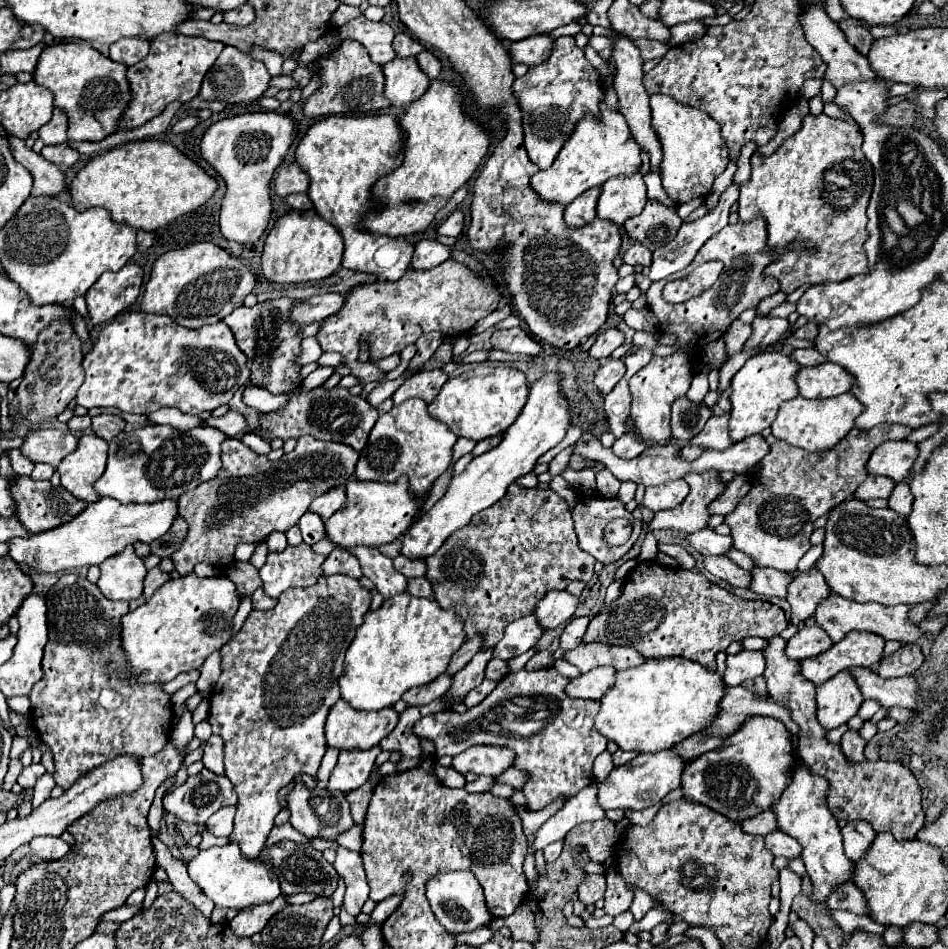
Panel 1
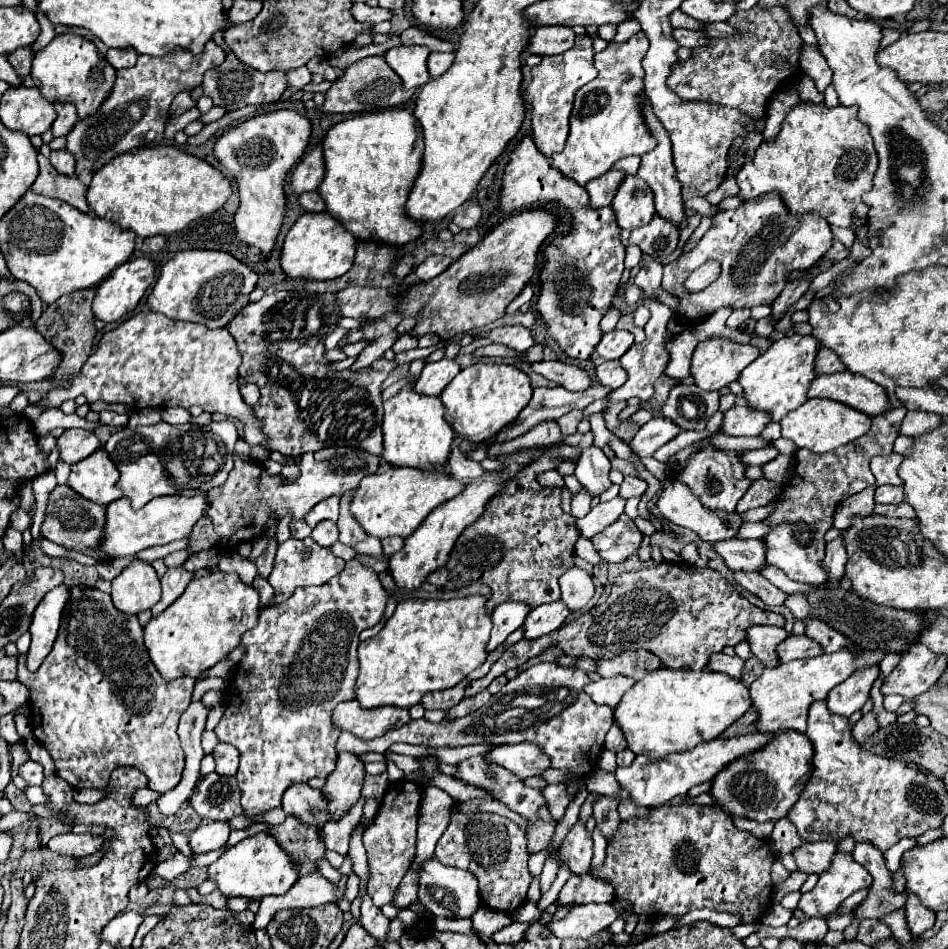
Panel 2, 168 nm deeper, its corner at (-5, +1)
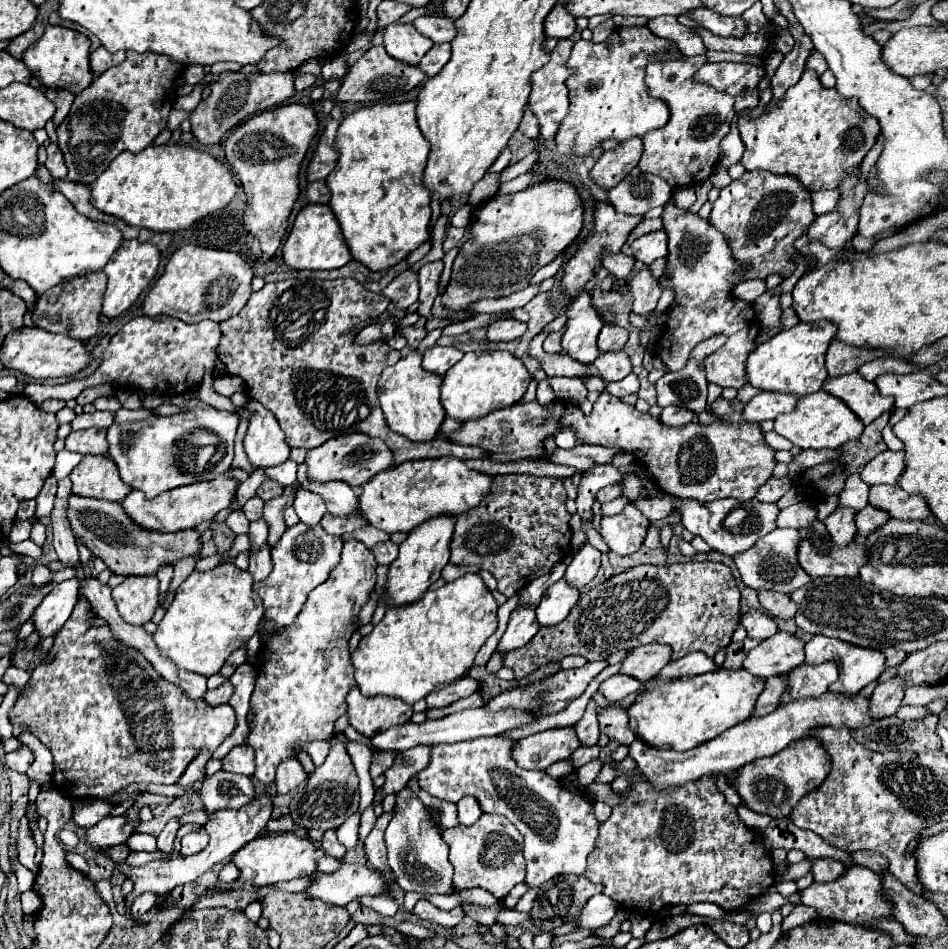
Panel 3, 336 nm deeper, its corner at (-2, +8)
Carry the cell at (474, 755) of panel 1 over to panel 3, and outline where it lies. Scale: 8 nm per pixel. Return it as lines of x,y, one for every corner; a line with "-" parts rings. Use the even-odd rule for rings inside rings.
573,727
547,729
519,739
513,747
513,759
525,769
547,769
561,759
569,759
579,745

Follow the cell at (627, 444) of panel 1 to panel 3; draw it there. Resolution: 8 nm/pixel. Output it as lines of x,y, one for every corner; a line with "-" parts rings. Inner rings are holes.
665,407
659,419
661,419
663,425
669,425
669,427
681,427
681,425
691,423
693,417
695,417
695,413
689,411
689,409
685,409
685,407

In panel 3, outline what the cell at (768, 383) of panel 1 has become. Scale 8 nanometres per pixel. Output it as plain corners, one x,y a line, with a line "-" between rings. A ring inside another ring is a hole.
831,321
815,323
797,323
791,329
783,329
779,335
759,345
747,359
747,379
751,385
763,391
785,391
805,397
821,389
827,379
825,371
825,353
829,343
837,333
837,325

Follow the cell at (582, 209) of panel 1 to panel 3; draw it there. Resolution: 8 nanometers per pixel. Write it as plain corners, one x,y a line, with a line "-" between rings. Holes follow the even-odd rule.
627,139
625,143
617,143
615,149
605,151
601,159
595,163
591,177
595,183
599,183
603,189
611,189
629,171
639,163
643,151
643,139

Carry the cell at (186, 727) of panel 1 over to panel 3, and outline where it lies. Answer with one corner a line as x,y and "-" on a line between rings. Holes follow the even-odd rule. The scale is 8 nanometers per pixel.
101,799
85,801
85,803
73,807
73,821
75,821
81,829
89,829
89,827
93,827
101,817
109,815
111,809
113,809
113,805
109,805
107,801
101,801

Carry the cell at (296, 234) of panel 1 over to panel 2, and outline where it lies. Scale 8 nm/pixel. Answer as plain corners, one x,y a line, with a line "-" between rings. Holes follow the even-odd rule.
306,212
302,214
294,226
288,230
282,246
280,266
290,278
304,280
332,280
346,274
354,260
354,244
356,238
342,228
338,220
334,220
328,212

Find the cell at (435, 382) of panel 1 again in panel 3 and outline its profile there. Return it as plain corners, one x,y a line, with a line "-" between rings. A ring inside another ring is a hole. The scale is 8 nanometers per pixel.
433,345
423,353
423,367
437,375
445,375
449,367
453,367
465,353
457,347
439,347

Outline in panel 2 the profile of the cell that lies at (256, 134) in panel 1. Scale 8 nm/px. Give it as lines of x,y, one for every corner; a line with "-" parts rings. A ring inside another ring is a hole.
276,110
254,116
236,128
230,128
214,142
216,160
230,172
240,190
240,206
234,214
238,238
250,246
270,252
282,226
286,196
284,180
296,160
304,154
310,138
310,120
294,110

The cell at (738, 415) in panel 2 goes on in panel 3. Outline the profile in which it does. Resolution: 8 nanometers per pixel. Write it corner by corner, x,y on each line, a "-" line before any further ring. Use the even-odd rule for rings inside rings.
761,391
759,395
755,395
743,411
743,417
747,421
767,421
767,419
775,419
781,413
789,413
795,409
799,399
793,399
793,395
773,395
773,391

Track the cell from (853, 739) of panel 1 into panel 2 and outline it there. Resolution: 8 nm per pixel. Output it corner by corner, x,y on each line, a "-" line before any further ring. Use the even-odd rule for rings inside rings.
874,712
864,714
864,716
852,726
852,734
854,734
854,740
856,740
858,744
864,744
876,730
878,730
878,722
876,722

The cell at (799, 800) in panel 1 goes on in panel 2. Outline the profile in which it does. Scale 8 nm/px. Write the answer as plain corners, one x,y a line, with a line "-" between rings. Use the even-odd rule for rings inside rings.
836,850
832,858
832,866
824,870
814,890
802,894
798,908
806,916
826,916
834,912
844,898
852,892
868,888
872,884
872,876
860,866
850,852

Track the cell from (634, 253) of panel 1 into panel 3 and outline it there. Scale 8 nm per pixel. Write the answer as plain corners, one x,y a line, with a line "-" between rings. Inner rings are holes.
641,267
641,271
631,281
631,293
633,293
633,313
647,317
657,307
657,301
661,297
659,281
649,273
649,267

